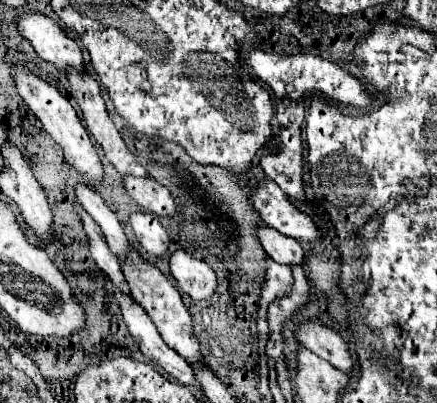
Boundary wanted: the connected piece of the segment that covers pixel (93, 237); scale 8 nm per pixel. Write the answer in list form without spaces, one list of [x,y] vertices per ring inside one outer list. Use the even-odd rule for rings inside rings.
[[[77,205],[77,213],[81,217],[81,223],[83,223],[83,231],[85,231],[85,237],[89,241],[89,251],[91,251],[91,257],[95,261],[95,265],[105,273],[105,275],[111,275],[113,277],[113,283],[119,283],[123,285],[125,293],[129,293],[129,287],[125,285],[125,279],[123,279],[123,273],[121,273],[121,267],[119,267],[119,261],[115,259],[115,255],[109,251],[107,243],[105,243],[105,237],[99,229],[99,225],[87,215],[85,209],[81,209]]]

